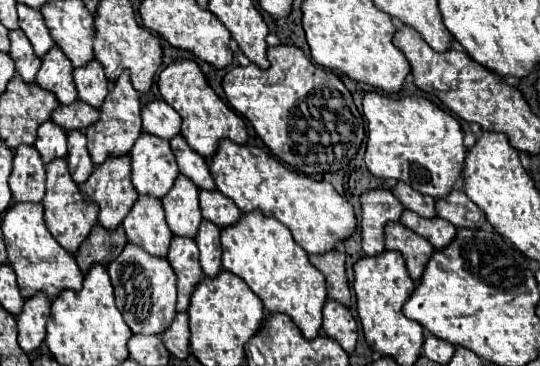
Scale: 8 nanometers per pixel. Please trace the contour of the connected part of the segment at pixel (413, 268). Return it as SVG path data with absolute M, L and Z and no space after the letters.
M390 222L384 226L384 242L386 250L398 250L404 256L410 278L418 282L426 260L434 254L434 246L400 222Z

